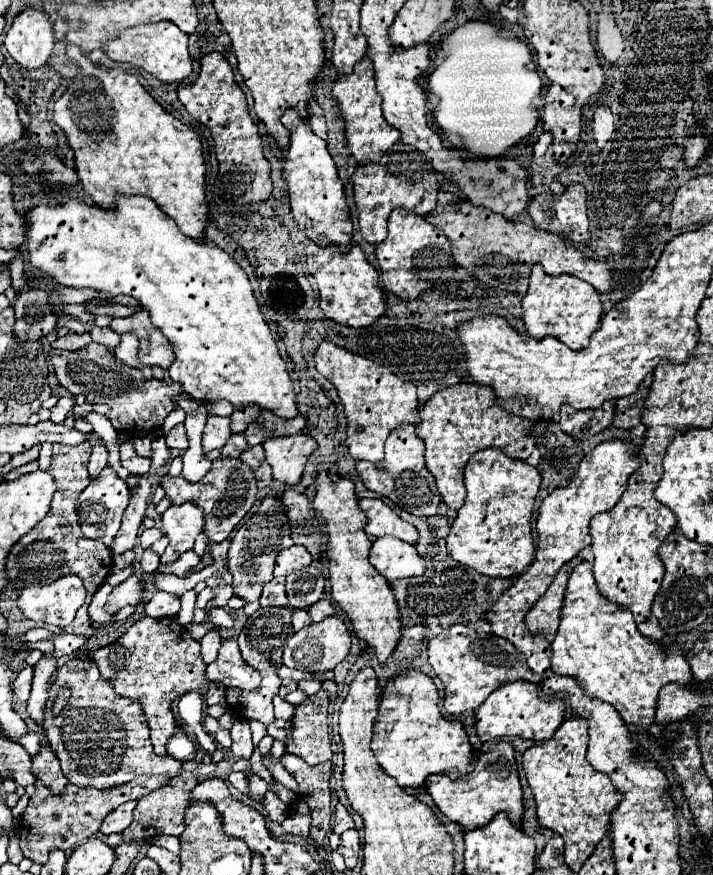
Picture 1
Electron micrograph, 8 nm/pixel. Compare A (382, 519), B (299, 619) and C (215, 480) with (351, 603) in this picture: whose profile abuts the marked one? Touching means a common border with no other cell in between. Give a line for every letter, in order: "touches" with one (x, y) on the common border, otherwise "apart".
A: touches (366, 519)
B: apart
C: apart

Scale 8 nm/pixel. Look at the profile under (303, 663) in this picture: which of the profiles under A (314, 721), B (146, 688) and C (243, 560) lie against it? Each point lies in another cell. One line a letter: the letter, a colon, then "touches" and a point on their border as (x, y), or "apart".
A: apart
B: apart
C: apart

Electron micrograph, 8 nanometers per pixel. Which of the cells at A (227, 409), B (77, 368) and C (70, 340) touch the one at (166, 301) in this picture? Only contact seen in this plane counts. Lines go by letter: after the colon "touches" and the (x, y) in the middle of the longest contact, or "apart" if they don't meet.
A: touches (221, 399)
B: touches (180, 385)
C: apart

